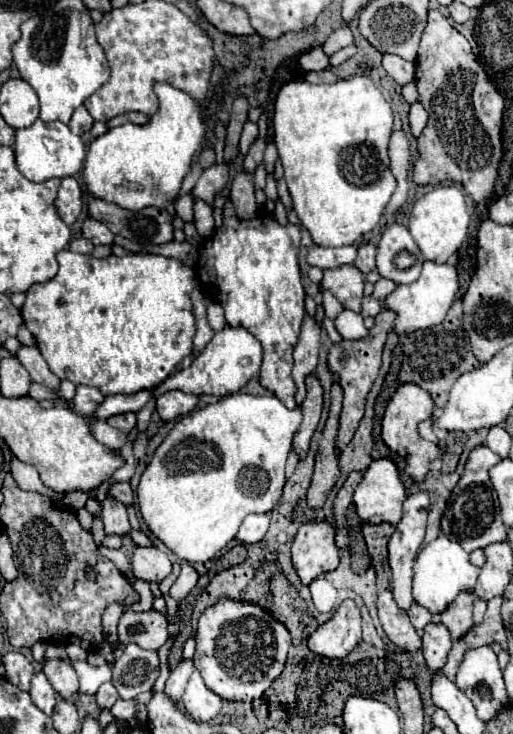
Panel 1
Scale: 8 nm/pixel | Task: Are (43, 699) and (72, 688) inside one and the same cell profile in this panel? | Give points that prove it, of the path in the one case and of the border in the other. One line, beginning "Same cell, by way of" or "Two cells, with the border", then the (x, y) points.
Two cells, with the border (42, 670), (46, 674), (48, 681), (52, 684), (52, 687), (56, 690), (56, 693)

